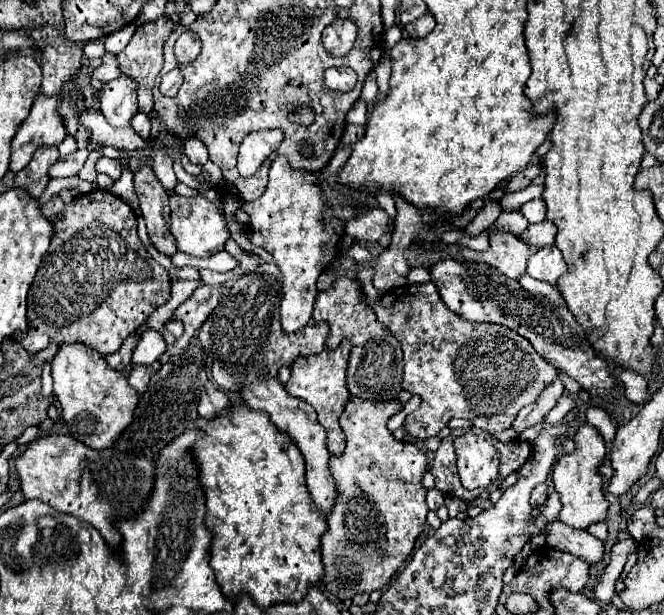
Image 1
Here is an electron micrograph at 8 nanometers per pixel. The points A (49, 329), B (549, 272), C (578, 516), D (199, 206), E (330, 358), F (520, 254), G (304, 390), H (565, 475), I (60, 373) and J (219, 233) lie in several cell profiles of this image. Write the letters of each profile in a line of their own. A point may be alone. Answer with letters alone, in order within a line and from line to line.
A
B
C H
D J
E G
F
I

